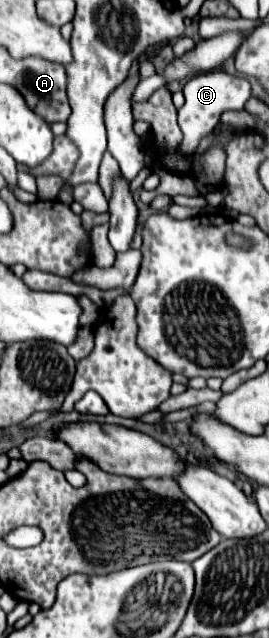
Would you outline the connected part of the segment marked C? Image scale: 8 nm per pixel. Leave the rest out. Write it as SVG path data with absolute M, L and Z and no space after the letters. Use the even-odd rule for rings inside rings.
M212 70L190 79L183 88L183 94L185 103L183 108L179 108L179 128L183 132L181 152L187 152L187 156L191 156L199 142L207 138L219 124L219 116L225 110L245 110L245 104L251 98L251 84L247 78L239 78L222 70Z

